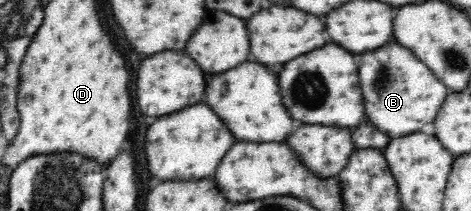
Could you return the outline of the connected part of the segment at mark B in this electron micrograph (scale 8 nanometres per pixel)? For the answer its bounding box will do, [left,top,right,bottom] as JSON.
[359,42,450,138]

